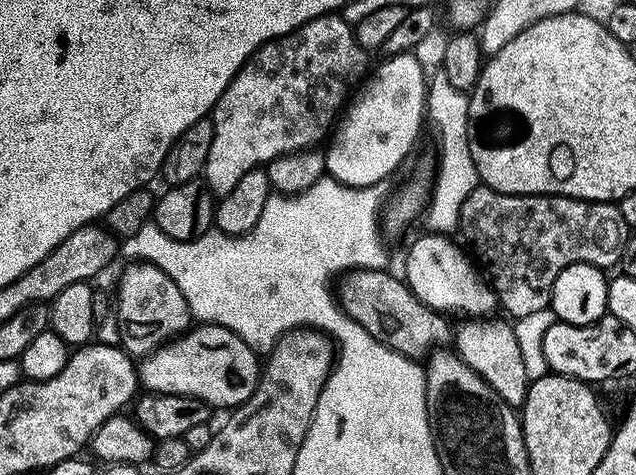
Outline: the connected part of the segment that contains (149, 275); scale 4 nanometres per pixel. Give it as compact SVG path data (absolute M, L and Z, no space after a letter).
M136 261L128 266L117 287L117 323L125 338L124 350L134 357L144 357L152 355L166 343L180 339L194 326L195 320L187 305L187 297L183 297L179 285L175 285L175 281L171 281L163 269Z

